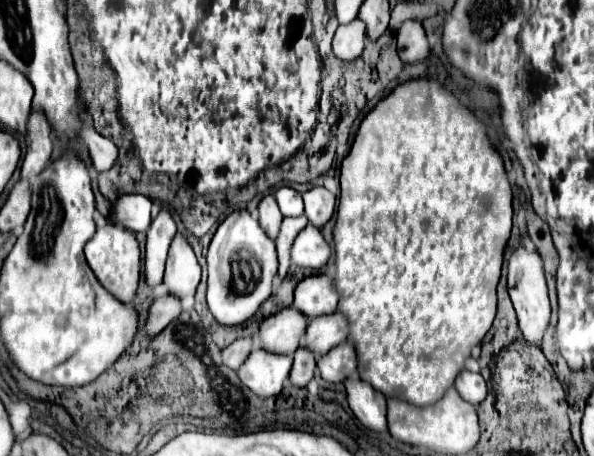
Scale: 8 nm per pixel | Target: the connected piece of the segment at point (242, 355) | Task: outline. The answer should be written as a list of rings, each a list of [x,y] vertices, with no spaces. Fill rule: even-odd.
[[[244,337],[244,339],[236,339],[234,343],[230,343],[224,351],[222,351],[222,359],[224,363],[230,367],[230,369],[238,369],[246,357],[250,355],[252,351],[252,339],[250,337]]]

